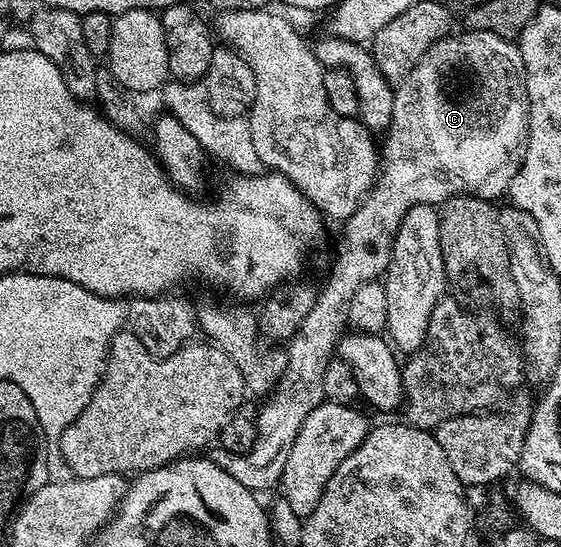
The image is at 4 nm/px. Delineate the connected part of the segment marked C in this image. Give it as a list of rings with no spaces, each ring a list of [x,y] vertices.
[[[471,30],[457,31],[455,34],[443,36],[438,42],[434,42],[434,46],[430,46],[430,50],[426,50],[426,54],[422,54],[422,58],[418,62],[418,66],[414,66],[414,70],[410,70],[410,74],[404,79],[403,84],[395,85],[392,93],[392,124],[386,129],[386,137],[388,136],[388,145],[383,145],[382,158],[388,162],[388,165],[383,165],[382,171],[379,173],[378,179],[368,195],[356,205],[356,209],[346,217],[344,224],[344,238],[340,242],[340,250],[336,254],[336,262],[332,266],[332,273],[328,276],[328,281],[324,284],[324,289],[319,289],[316,305],[310,310],[310,314],[306,314],[306,318],[302,322],[300,329],[296,331],[296,335],[291,340],[287,341],[286,357],[288,365],[284,372],[284,376],[277,381],[274,391],[259,405],[256,413],[256,425],[258,426],[258,434],[252,449],[241,456],[234,456],[231,452],[223,450],[215,453],[214,459],[219,468],[224,468],[226,474],[230,474],[230,478],[234,478],[238,482],[242,482],[242,486],[246,486],[252,492],[263,494],[267,488],[275,489],[282,478],[282,470],[286,470],[286,458],[290,458],[290,446],[294,446],[294,438],[298,438],[298,430],[302,430],[302,422],[306,422],[306,418],[310,418],[310,410],[314,410],[319,404],[325,403],[326,397],[324,394],[324,375],[326,374],[326,366],[334,359],[338,352],[338,345],[344,335],[346,335],[346,325],[348,324],[348,307],[354,298],[354,294],[358,294],[358,290],[363,284],[375,281],[377,278],[383,277],[388,270],[388,263],[392,257],[392,247],[394,246],[394,238],[398,234],[398,226],[402,222],[402,218],[410,211],[415,204],[430,204],[433,206],[443,205],[445,200],[451,196],[477,196],[483,200],[490,200],[493,202],[499,201],[499,196],[502,197],[507,193],[508,188],[512,185],[512,180],[516,177],[517,170],[524,165],[524,155],[528,146],[528,140],[490,140],[488,138],[488,122],[484,118],[490,118],[486,114],[490,114],[488,106],[492,104],[492,92],[490,88],[496,84],[500,86],[500,72],[510,72],[512,68],[524,68],[518,64],[524,64],[522,54],[520,53],[519,43],[513,42],[507,36],[499,36],[498,34],[490,34],[489,32],[473,32]]]

